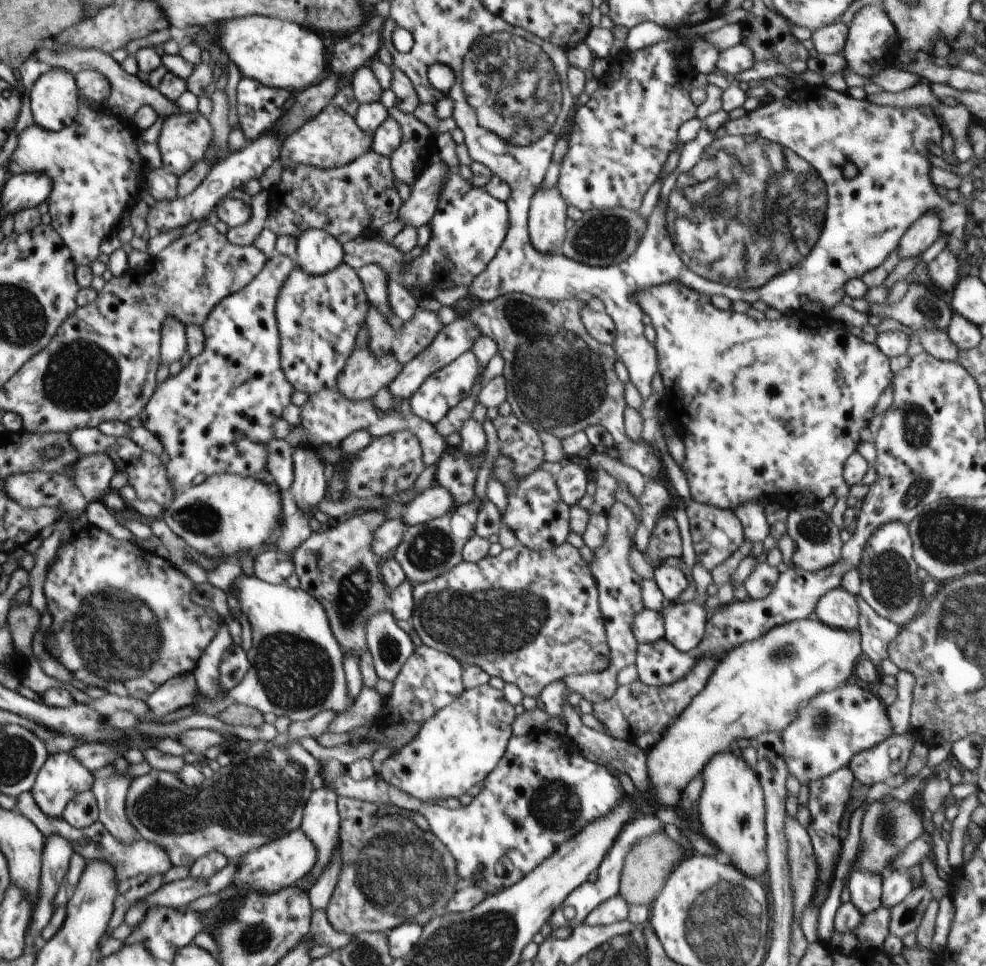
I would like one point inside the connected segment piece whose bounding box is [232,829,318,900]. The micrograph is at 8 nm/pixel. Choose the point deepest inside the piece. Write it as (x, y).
(281, 863)

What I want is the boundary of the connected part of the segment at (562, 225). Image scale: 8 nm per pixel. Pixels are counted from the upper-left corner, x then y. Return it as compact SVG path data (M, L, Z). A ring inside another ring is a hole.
M557 186L539 188L530 202L528 238L536 252L554 254L560 251L566 238L566 202Z

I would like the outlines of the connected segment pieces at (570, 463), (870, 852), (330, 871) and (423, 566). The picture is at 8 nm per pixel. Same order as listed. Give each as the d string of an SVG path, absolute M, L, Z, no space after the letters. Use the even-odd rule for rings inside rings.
M568 459L560 473L555 475L556 486L564 503L570 507L577 504L587 493L588 483L585 464L579 459Z
M888 794L881 800L872 802L862 818L861 840L864 840L862 854L856 860L852 871L868 870L874 874L884 875L889 871L888 864L894 856L898 856L910 842L914 842L920 836L926 836L922 825L922 816L918 814L912 802L900 802Z
M338 840L338 848L334 850L334 854L330 858L332 858L330 864L322 870L322 874L316 878L316 882L314 882L310 890L307 890L312 911L320 910L324 912L327 909L330 898L340 878L340 868L342 868L340 840Z
M476 497L466 506L460 505L435 520L406 528L402 541L396 548L394 559L402 566L407 580L418 584L428 582L463 562L462 548L475 535L480 504L482 500Z

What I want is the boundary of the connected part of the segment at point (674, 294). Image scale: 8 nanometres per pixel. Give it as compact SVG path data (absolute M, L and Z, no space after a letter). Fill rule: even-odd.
M668 282L660 286L650 286L636 294L636 302L642 311L652 319L656 331L656 348L658 372L664 381L664 398L660 409L666 412L666 418L675 422L681 430L681 440L685 448L685 457L680 466L684 472L690 495L694 502L714 506L722 510L735 511L738 506L748 502L778 503L788 510L800 506L818 507L830 496L836 499L848 497L850 486L844 482L843 467L846 460L857 452L860 445L860 430L869 426L874 406L878 403L884 390L891 384L893 373L890 370L889 357L885 356L878 346L851 334L849 328L837 323L830 316L810 316L803 311L782 315L778 320L754 320L738 312L720 312L712 302L680 282Z

